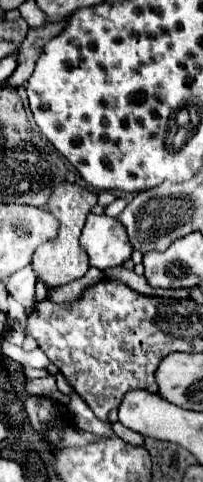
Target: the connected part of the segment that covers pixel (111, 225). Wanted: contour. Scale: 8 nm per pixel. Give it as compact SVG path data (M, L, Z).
M89 214L83 234L81 248L89 256L89 264L99 270L121 266L131 258L131 244L127 244L127 234L119 220L105 214Z

